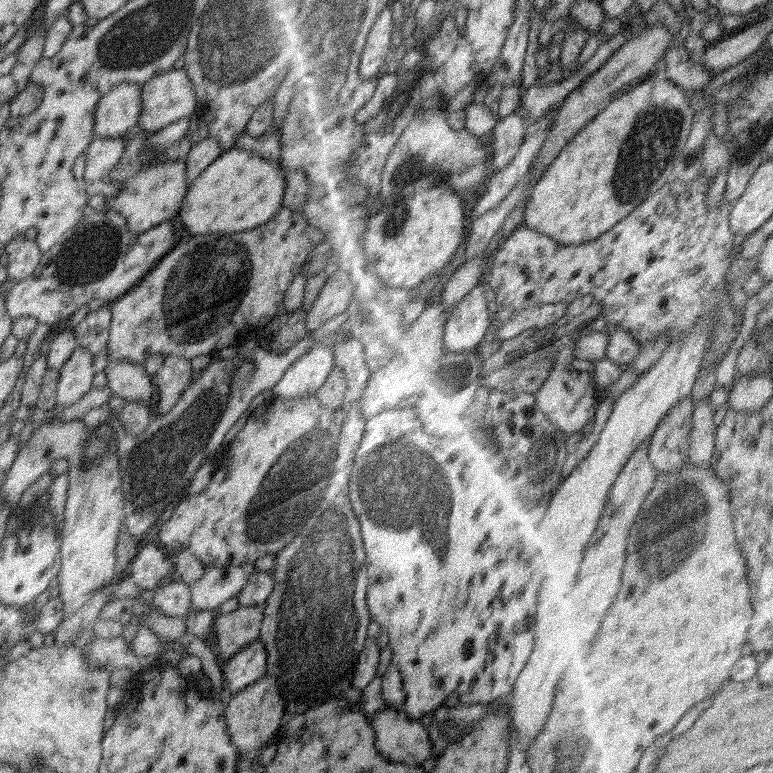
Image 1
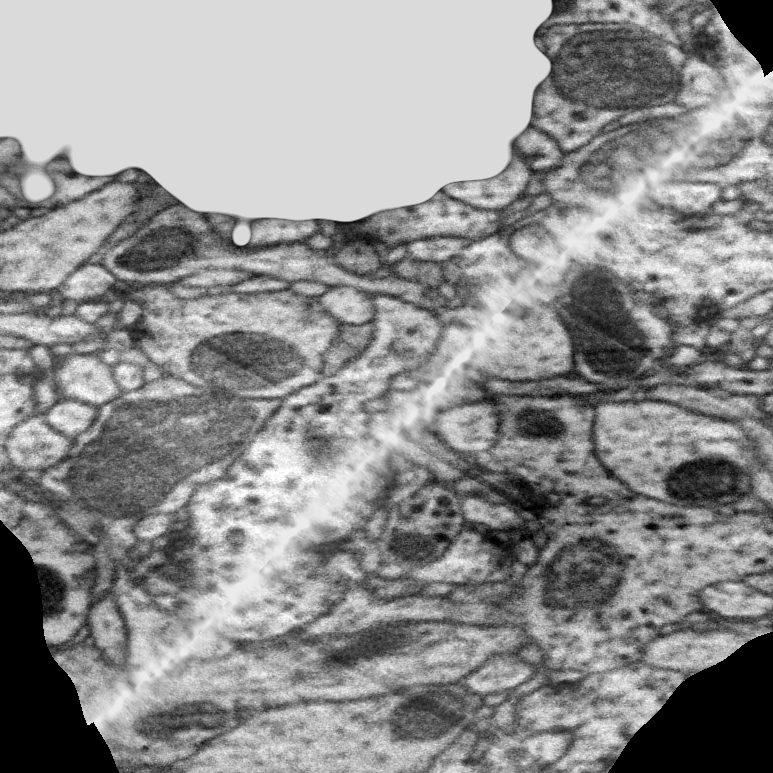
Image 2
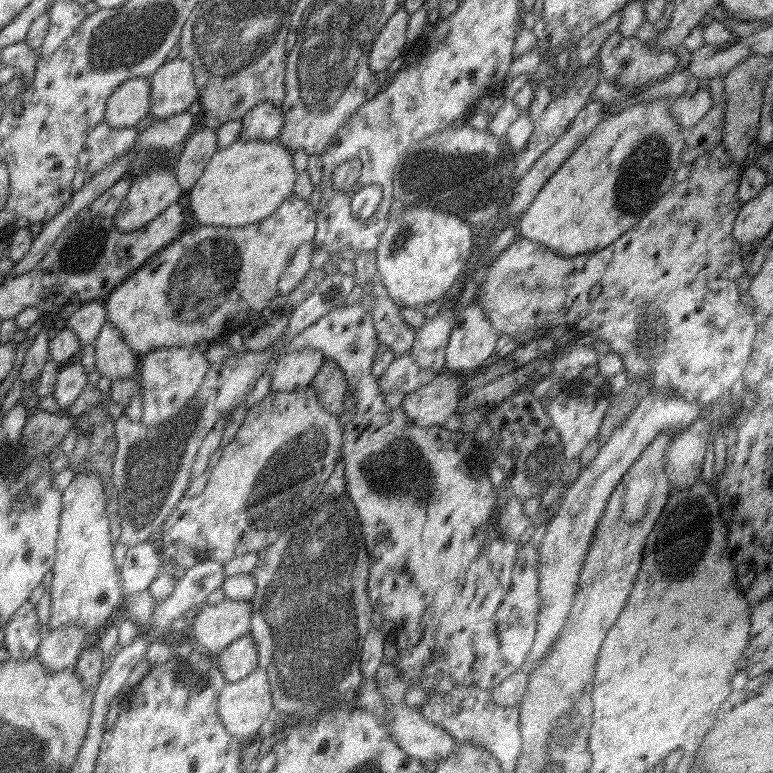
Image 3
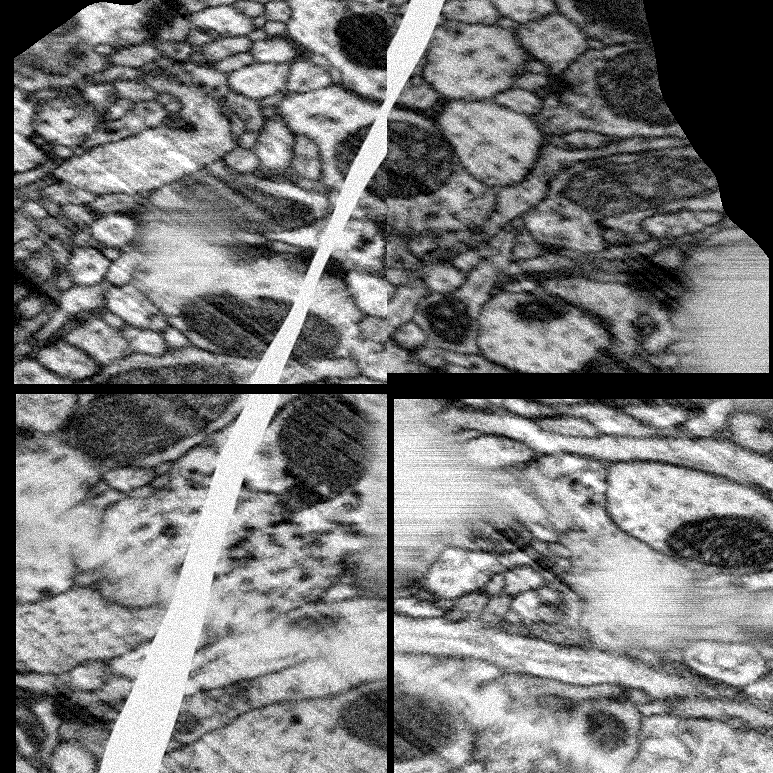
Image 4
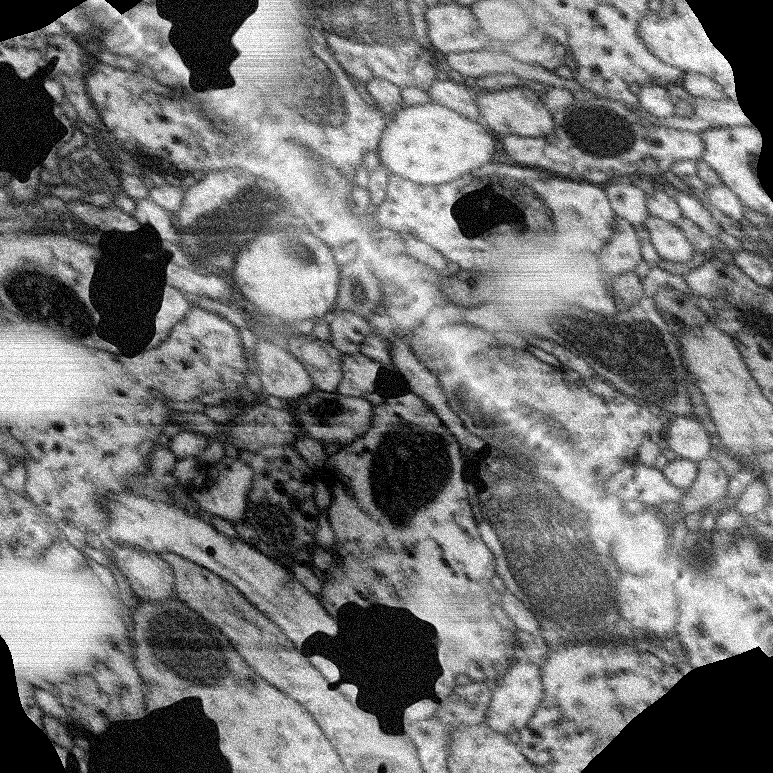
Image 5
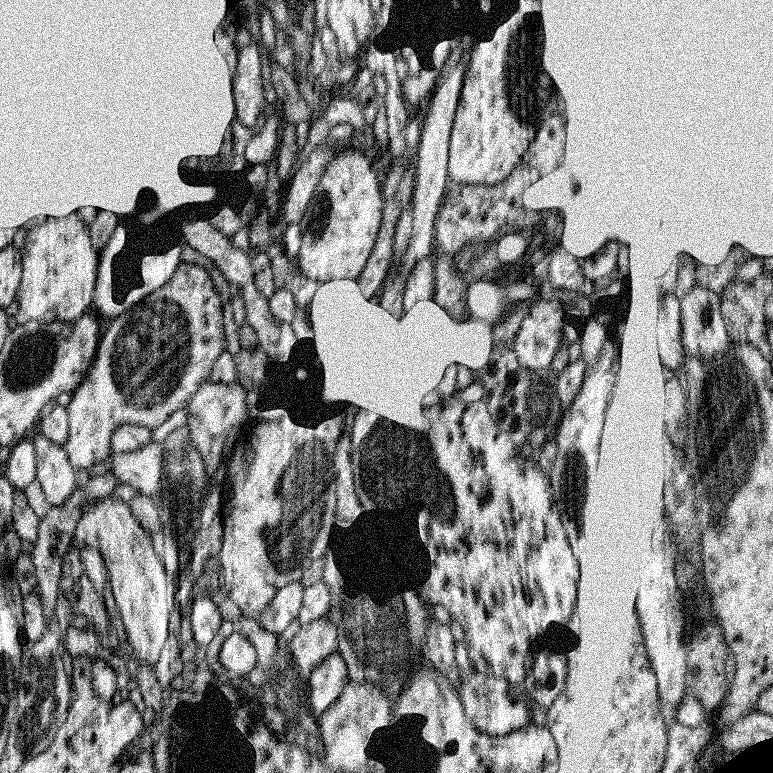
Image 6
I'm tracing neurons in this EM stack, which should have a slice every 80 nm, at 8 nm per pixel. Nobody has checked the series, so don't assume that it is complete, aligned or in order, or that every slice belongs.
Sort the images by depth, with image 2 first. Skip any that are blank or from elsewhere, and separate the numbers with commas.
2, 3, 5, 1, 4, 6

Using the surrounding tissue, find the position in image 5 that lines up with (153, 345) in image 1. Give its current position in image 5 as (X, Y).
(581, 241)

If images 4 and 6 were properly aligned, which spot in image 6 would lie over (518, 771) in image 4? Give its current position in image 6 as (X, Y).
(770, 306)

